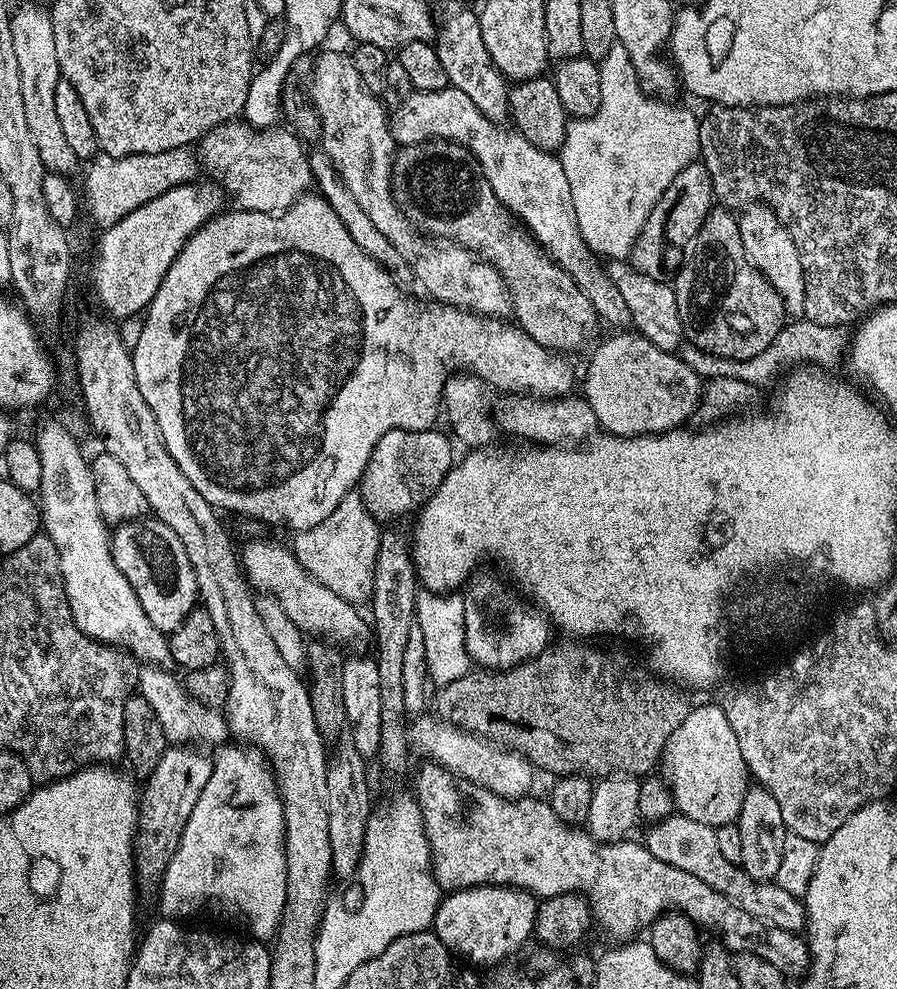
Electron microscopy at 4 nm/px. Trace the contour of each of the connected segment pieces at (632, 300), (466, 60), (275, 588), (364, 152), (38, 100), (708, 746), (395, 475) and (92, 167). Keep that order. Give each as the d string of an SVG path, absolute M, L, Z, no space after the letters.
M624 260L611 261L606 271L616 288L616 295L622 302L626 302L626 306L630 306L632 328L639 335L654 342L654 346L658 346L664 352L676 352L686 340L684 335L686 320L682 315L682 306L676 297L675 287L671 283L663 284L665 282L663 279L653 278L633 268L631 263Z
M448 4L444 8L444 25L439 25L434 37L434 47L442 67L446 69L446 78L451 87L462 90L462 94L470 97L470 102L486 114L490 122L504 126L509 123L508 107L509 85L494 66L490 54L486 50L486 42L482 42L480 18L475 11L463 8L460 4Z
M252 540L242 548L242 571L249 585L257 593L267 594L281 604L282 610L289 615L290 621L300 628L304 634L313 632L313 637L327 638L332 642L340 640L360 640L364 636L364 620L355 603L350 600L343 600L334 590L322 586L306 569L296 561L296 556L291 547L280 544L271 544L268 540Z
M321 51L315 57L317 60L312 64L310 99L320 119L319 143L322 145L322 151L333 164L334 170L340 176L341 182L354 194L355 201L362 206L362 210L366 212L370 221L374 222L375 229L383 237L388 238L390 245L402 254L412 268L415 283L420 283L432 295L433 301L450 304L453 308L460 308L463 312L475 312L478 316L511 317L512 296L508 293L508 288L504 284L504 280L501 279L500 272L492 264L457 244L437 242L435 239L425 236L424 233L416 231L411 222L402 215L400 207L396 204L396 199L392 196L391 187L385 186L389 183L392 175L392 157L398 148L396 141L392 139L389 113L387 111L384 113L383 106L376 101L379 99L364 89L364 83L358 78L358 70L354 70L351 55L344 53L343 56L340 52L323 52Z
M28 4L11 13L12 37L14 51L18 58L18 75L22 81L22 103L26 110L26 122L30 135L34 138L34 146L38 146L38 158L42 158L48 172L61 172L63 176L71 177L76 167L81 167L82 161L74 154L70 142L58 122L58 114L54 107L54 90L56 83L62 79L58 66L58 54L54 51L54 30L52 18L34 5Z
M719 703L689 707L688 717L682 722L682 726L678 726L678 730L674 730L674 734L670 734L670 742L666 742L662 768L663 764L662 776L668 781L672 803L679 815L694 818L694 822L702 822L715 829L721 828L723 824L736 824L739 821L742 802L750 787L750 773L742 758L738 738Z
M392 428L379 439L358 485L360 497L369 513L380 518L402 516L423 507L440 488L441 482L456 461L453 441L446 432L445 434L438 431L438 428L426 431Z
M175 148L174 150L166 150L162 154L134 154L133 156L105 156L97 155L95 159L87 165L88 173L84 176L84 186L88 194L86 196L86 206L88 202L89 212L100 223L101 229L109 228L117 224L122 218L126 218L126 214L134 214L134 210L138 210L138 206L146 206L146 202L154 202L154 198L158 198L162 194L166 194L166 190L174 190L183 184L191 184L197 179L196 168L198 172L198 160L195 155L191 156L188 148Z

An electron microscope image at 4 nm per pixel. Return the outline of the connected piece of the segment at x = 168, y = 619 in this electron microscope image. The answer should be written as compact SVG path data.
M155 518L132 520L121 524L111 533L112 557L126 574L126 582L134 586L134 594L138 594L138 602L142 602L142 610L146 610L146 618L154 622L158 631L171 634L189 616L198 604L196 579L190 566L190 558L186 558L186 550L182 542L170 526L166 526Z

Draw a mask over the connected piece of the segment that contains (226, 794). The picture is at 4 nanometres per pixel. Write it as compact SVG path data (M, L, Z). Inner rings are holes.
M232 742L227 746L221 747L217 752L220 753L215 753L210 782L206 782L202 794L198 794L198 802L190 813L190 822L186 822L186 830L182 830L182 838L178 842L178 850L174 850L174 858L170 858L170 866L166 866L166 874L158 889L158 897L160 896L159 915L165 920L177 922L187 921L187 916L213 916L216 920L225 920L228 924L237 924L238 927L245 928L248 931L245 933L253 940L268 942L279 933L280 920L284 916L284 907L286 906L284 803L280 800L280 789L276 787L276 778L272 771L272 766L268 763L267 756L259 748L255 746L241 746L239 743Z

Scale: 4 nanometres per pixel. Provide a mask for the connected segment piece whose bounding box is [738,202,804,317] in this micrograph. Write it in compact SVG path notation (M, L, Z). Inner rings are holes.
M756 202L746 212L739 215L742 246L755 271L761 272L772 283L776 293L782 298L784 311L789 317L799 317L804 310L804 271L792 235L771 208Z

